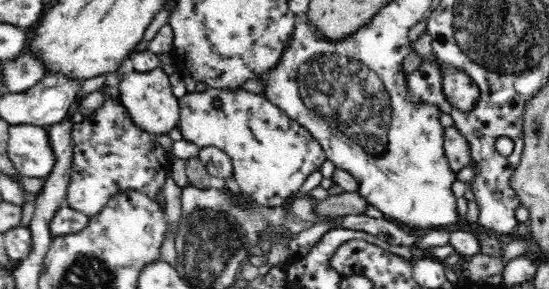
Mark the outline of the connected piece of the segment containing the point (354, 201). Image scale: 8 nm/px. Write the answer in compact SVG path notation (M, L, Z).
M354 191L330 195L326 200L318 200L313 210L321 218L340 218L340 216L362 215L370 206L358 191Z

